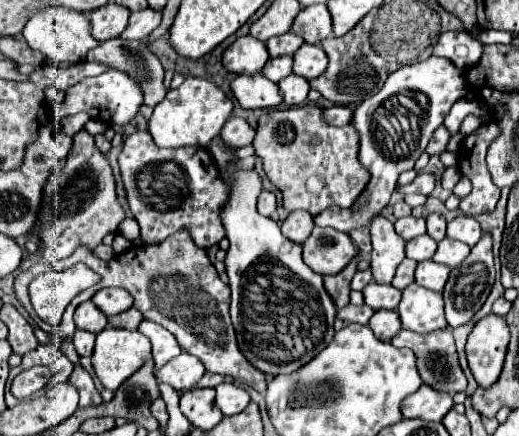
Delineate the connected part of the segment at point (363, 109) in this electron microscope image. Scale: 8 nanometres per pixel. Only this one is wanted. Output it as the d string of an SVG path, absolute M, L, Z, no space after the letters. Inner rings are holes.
M430 56L422 62L402 66L392 72L384 88L372 98L364 100L352 112L352 126L360 136L360 164L370 172L370 180L360 194L360 198L350 208L326 208L314 216L316 226L330 226L340 232L350 232L352 228L368 228L374 216L388 204L394 188L398 186L398 176L406 170L412 170L420 154L424 152L434 130L444 122L446 112L452 104L466 94L466 80L462 70L450 64L444 58ZM362 212L368 212L362 216Z

